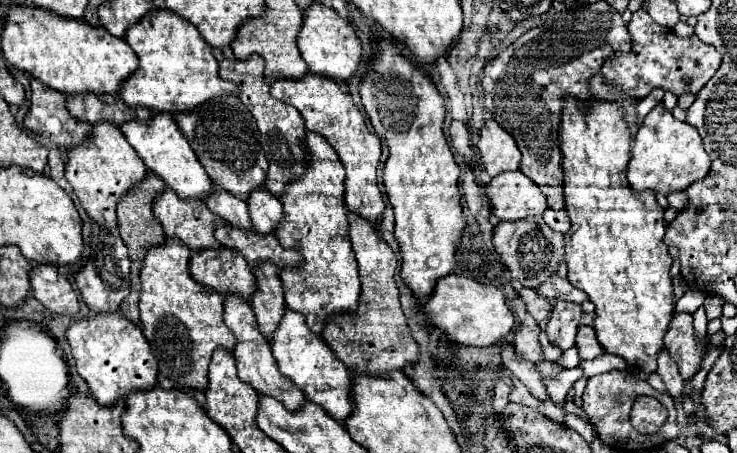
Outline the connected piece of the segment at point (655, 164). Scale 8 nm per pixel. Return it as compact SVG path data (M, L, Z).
M657 104L645 116L643 126L639 128L633 140L627 178L635 192L653 190L667 196L669 192L683 192L693 182L705 178L709 174L709 164L711 158L703 148L697 128L691 128L689 124L675 120L663 104Z

